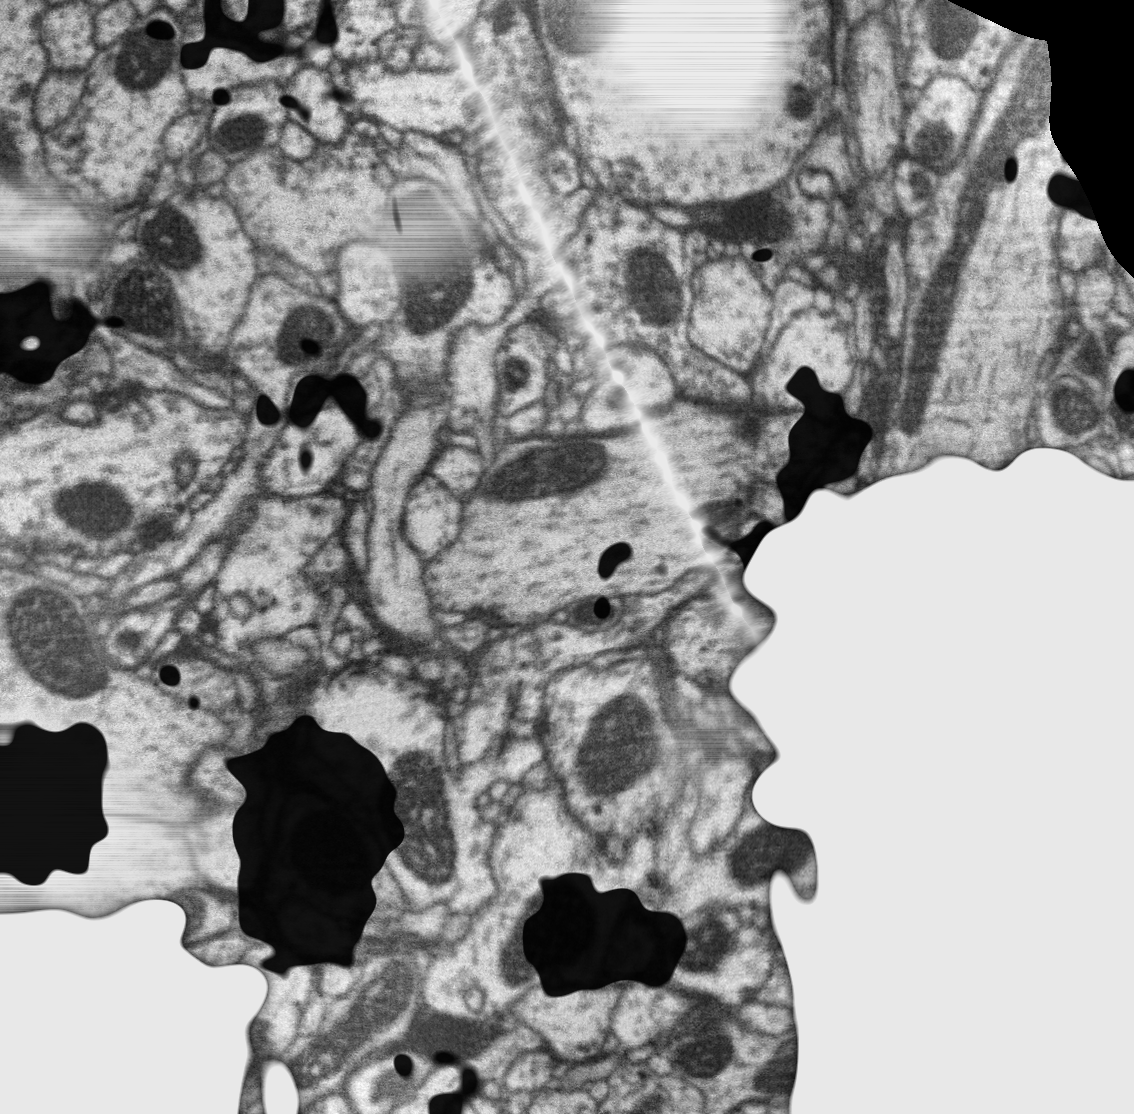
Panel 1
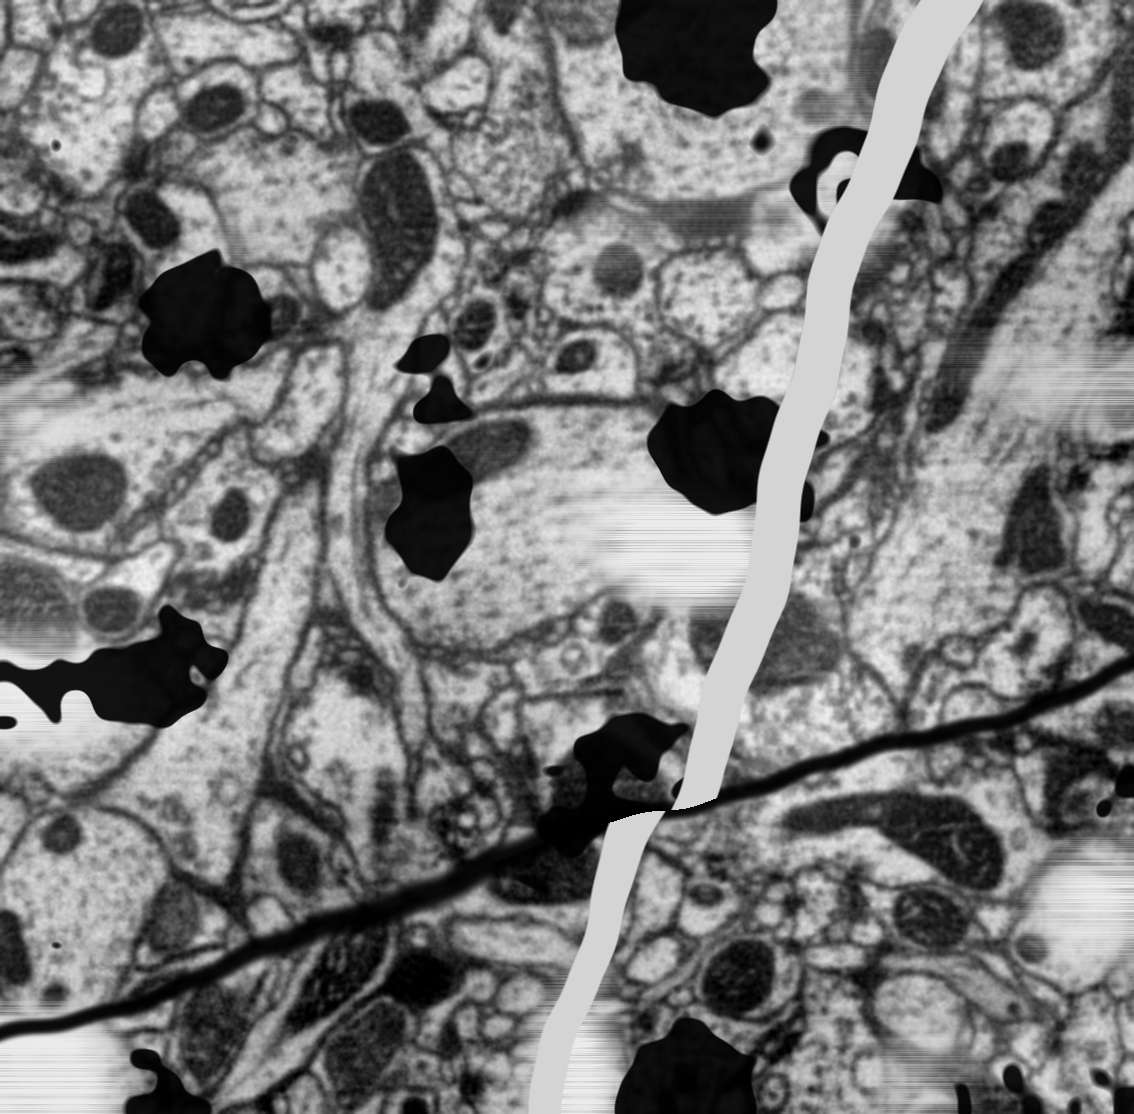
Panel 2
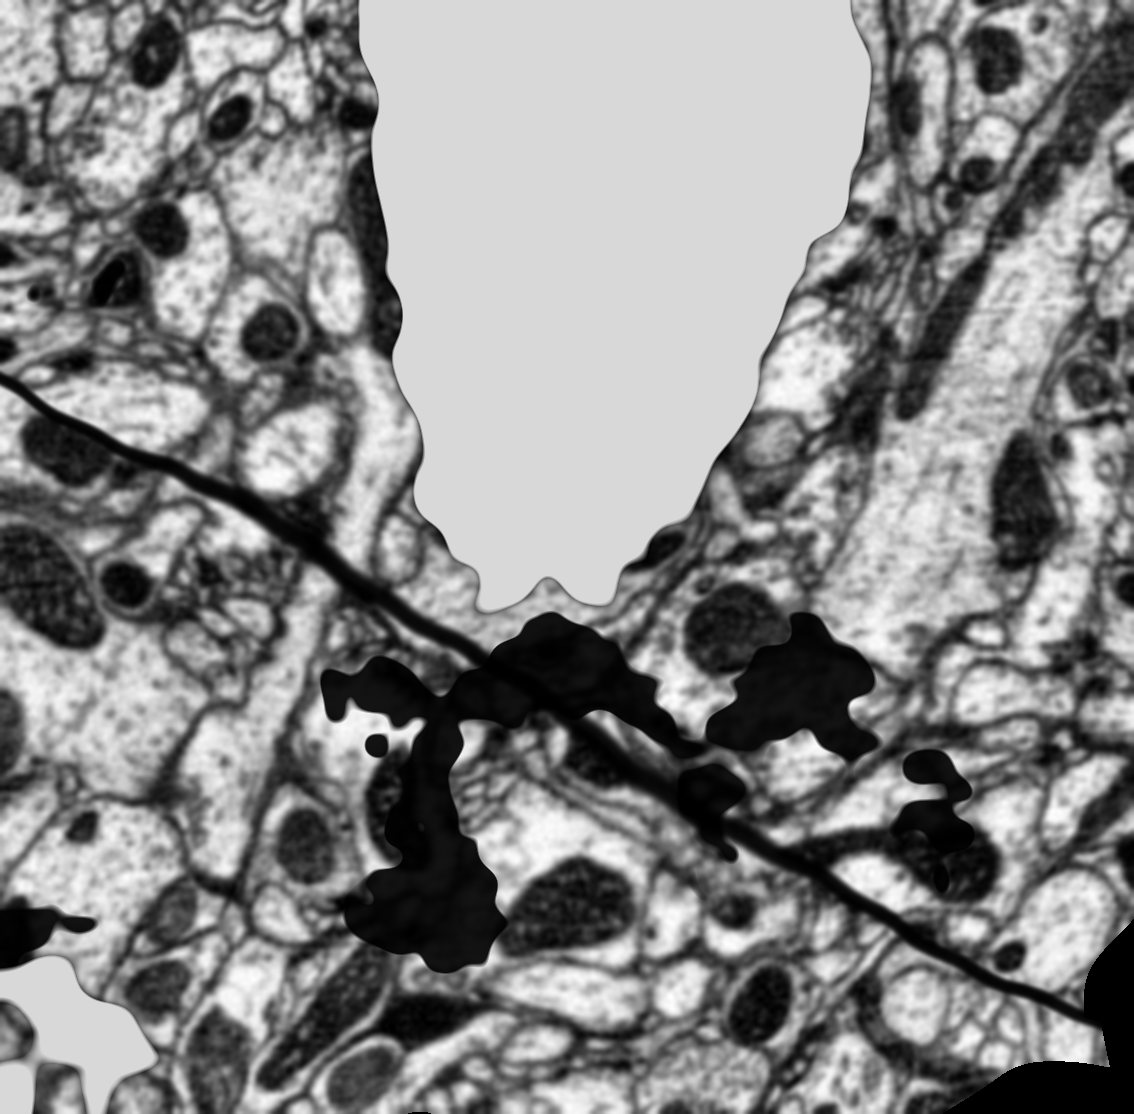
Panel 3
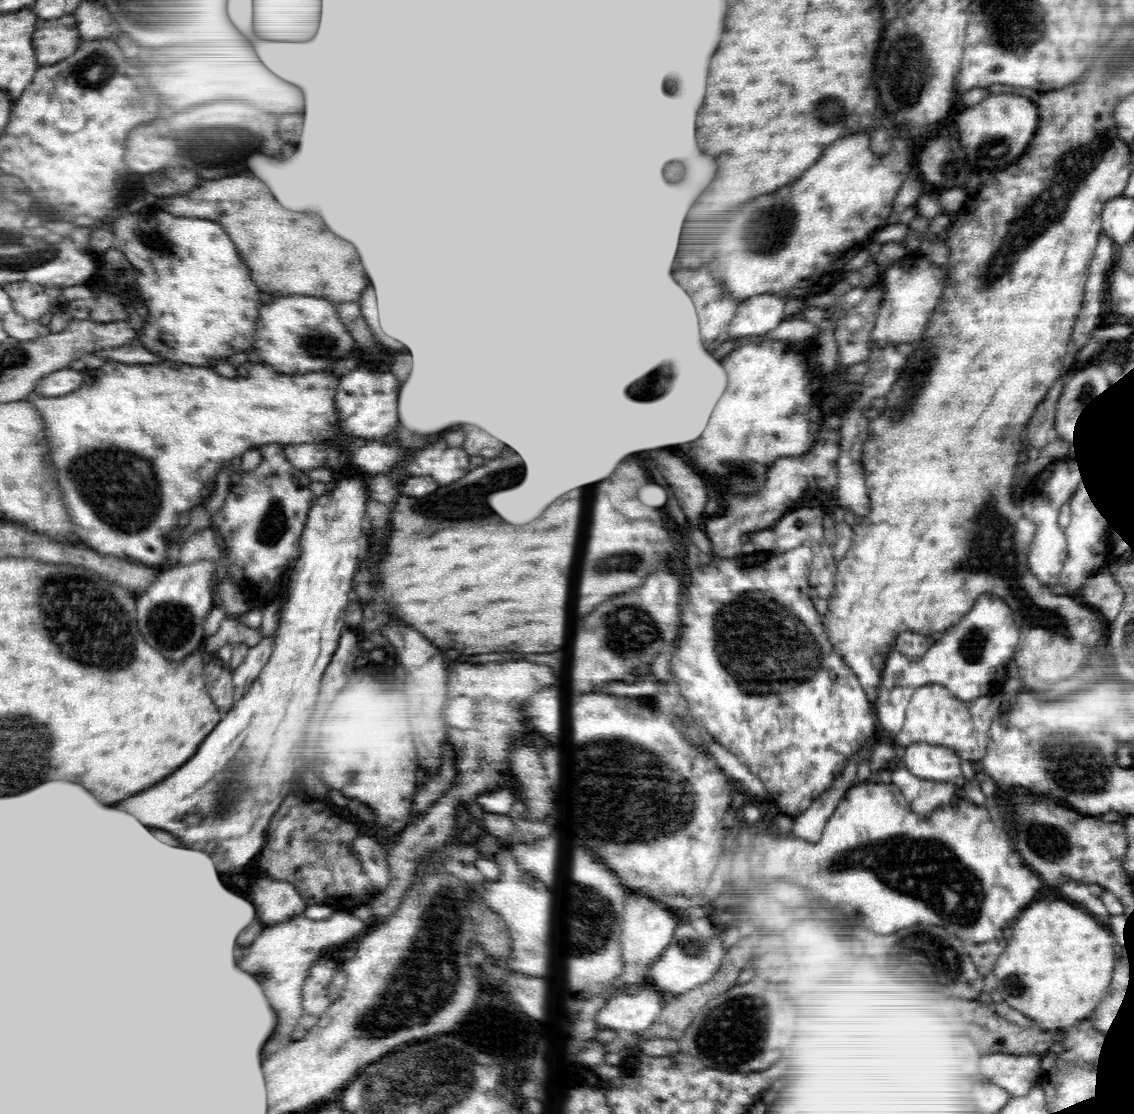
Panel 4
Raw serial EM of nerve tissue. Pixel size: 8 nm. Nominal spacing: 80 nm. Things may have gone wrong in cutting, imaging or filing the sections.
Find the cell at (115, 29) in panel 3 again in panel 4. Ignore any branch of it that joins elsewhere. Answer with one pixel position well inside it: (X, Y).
(55, 40)

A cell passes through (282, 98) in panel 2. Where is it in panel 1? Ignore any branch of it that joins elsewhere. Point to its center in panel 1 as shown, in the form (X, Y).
(312, 100)

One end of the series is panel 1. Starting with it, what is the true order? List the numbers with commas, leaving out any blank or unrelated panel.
1, 3, 2, 4

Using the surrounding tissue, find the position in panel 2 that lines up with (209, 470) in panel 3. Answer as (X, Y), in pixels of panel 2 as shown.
(227, 460)

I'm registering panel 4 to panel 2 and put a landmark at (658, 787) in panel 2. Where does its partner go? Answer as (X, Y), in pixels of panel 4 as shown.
(685, 794)

